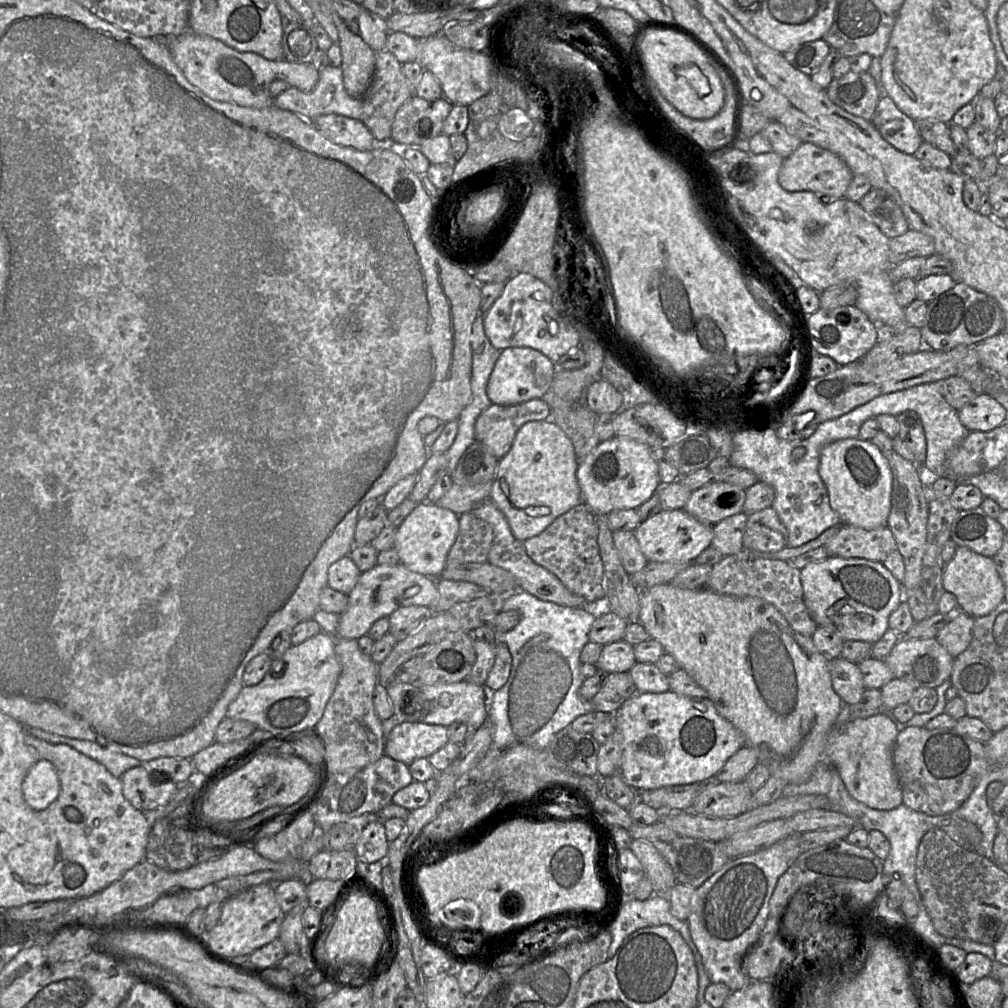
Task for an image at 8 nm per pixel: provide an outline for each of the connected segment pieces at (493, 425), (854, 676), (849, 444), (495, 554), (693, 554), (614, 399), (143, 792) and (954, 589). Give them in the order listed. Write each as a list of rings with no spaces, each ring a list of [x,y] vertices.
[[[534,398],[516,405],[492,404],[475,423],[475,439],[497,459],[510,450],[516,433],[529,421],[548,420],[551,409],[542,398]]]
[[[836,657],[829,659],[828,669],[833,689],[840,696],[842,702],[850,706],[856,705],[866,689],[858,664],[842,657]]]
[[[859,438],[832,442],[821,450],[818,472],[827,488],[830,506],[839,515],[842,524],[866,530],[887,526],[891,509],[892,471],[882,451],[875,444]]]
[[[490,499],[476,506],[471,512],[488,522],[493,528],[494,537],[487,562],[510,572],[515,577],[519,590],[526,591],[540,600],[554,602],[561,606],[594,610],[602,605],[588,604],[583,597],[569,591],[557,576],[536,564],[528,556],[523,542],[514,537],[505,515]]]
[[[684,509],[661,510],[642,521],[634,534],[648,562],[693,563],[711,545],[713,525],[701,522]]]
[[[598,378],[588,387],[586,405],[596,414],[617,414],[622,404],[622,394],[603,378]]]
[[[142,765],[125,771],[120,779],[124,797],[139,811],[167,804],[177,790],[177,784],[172,781],[155,783],[155,777]]]
[[[963,546],[956,548],[953,558],[943,569],[942,585],[945,591],[956,596],[958,609],[974,618],[988,615],[1004,601],[1005,587],[993,558]]]

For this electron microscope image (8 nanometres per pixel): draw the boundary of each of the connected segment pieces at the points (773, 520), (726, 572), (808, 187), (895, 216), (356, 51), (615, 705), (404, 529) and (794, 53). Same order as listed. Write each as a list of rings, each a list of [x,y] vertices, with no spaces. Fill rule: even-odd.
[[[773,507],[749,514],[743,533],[743,547],[775,553],[787,546],[788,533]]]
[[[740,555],[724,556],[712,566],[704,588],[734,597],[758,597],[774,605],[796,632],[811,637],[818,624],[807,611],[803,600],[800,570],[790,562],[777,559],[746,559]]]
[[[802,142],[793,153],[784,158],[778,174],[778,182],[786,191],[811,191],[823,202],[830,203],[845,197],[853,176],[849,167],[838,155],[814,143]]]
[[[872,188],[858,203],[889,239],[901,236],[909,230],[901,207],[885,190]]]
[[[331,8],[331,19],[338,31],[342,55],[343,85],[354,99],[362,99],[375,72],[375,51],[347,28],[345,21]]]
[[[629,672],[610,673],[599,692],[591,699],[593,711],[614,714],[636,693],[638,691]]]
[[[427,501],[416,505],[397,528],[394,546],[400,563],[416,573],[438,579],[446,567],[449,550],[459,532],[459,515]]]
[[[824,39],[805,42],[783,53],[784,58],[794,68],[811,76],[815,73],[830,51]]]

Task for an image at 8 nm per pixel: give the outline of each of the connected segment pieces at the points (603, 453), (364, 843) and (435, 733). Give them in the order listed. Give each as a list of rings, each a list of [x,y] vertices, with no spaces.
[[[614,436],[600,442],[586,457],[579,459],[576,477],[582,492],[582,502],[595,515],[608,515],[613,510],[637,509],[660,488],[658,464],[652,459],[648,445],[633,439]]]
[[[372,821],[362,831],[356,846],[357,859],[369,863],[384,862],[389,848],[383,821]]]
[[[403,722],[397,724],[386,739],[384,755],[410,765],[419,758],[428,758],[449,742],[447,727],[424,722]]]

